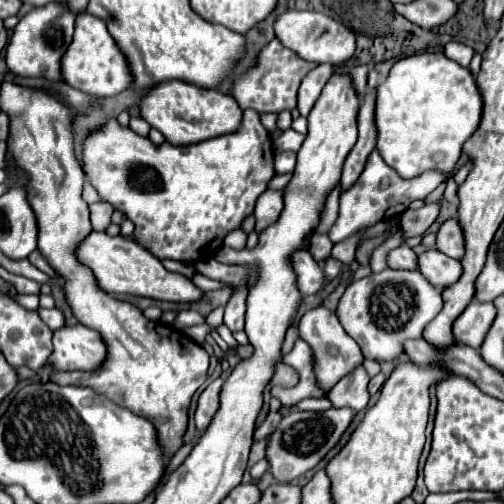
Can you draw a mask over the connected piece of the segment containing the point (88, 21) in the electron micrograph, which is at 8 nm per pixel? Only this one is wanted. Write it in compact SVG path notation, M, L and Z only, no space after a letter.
M80 13L76 17L74 39L66 55L62 57L62 75L70 87L94 97L112 97L132 85L132 73L128 73L128 59L124 57L124 53L120 53L120 47L108 33L106 23L90 13Z

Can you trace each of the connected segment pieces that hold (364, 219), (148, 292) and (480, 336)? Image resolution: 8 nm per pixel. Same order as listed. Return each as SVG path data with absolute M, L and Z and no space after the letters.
M372 151L368 157L368 163L366 163L362 175L358 177L358 181L354 183L354 187L350 187L348 191L344 191L340 195L340 215L328 233L332 243L340 243L340 241L360 233L362 229L376 225L378 221L386 221L386 219L392 219L392 217L404 213L414 199L426 199L426 195L430 195L444 179L446 177L438 171L434 171L434 173L428 171L414 179L402 179L396 175L394 169L390 169L382 161L378 151Z
M90 231L84 241L80 241L76 249L76 257L82 265L94 273L94 279L100 289L106 293L122 293L122 295L140 295L160 301L174 301L174 303L188 303L202 299L202 291L184 275L170 273L164 269L160 259L156 259L150 251L128 237L110 237L104 231Z
M474 299L454 323L456 341L472 349L480 349L490 325L494 323L494 317L496 317L494 303L480 303Z

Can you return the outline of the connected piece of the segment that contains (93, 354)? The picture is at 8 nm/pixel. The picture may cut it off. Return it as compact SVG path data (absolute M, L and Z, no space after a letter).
M84 325L62 327L54 333L54 353L48 359L56 371L94 371L108 355L98 331Z

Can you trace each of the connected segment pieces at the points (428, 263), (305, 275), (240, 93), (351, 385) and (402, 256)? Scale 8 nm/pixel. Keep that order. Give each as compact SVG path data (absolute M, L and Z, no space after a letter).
M428 249L422 255L418 255L418 271L438 289L456 283L458 277L462 275L460 261L450 259L438 249Z
M298 251L292 257L292 263L298 275L298 281L296 281L298 289L304 295L314 295L324 287L324 271L308 251Z
M278 39L264 45L264 49L258 53L258 63L250 67L242 77L234 79L232 83L232 97L238 101L240 109L254 109L258 113L280 113L284 109L292 111L296 107L296 93L302 77L312 69L314 65L308 61L300 61L296 53L290 49L284 49Z
M358 365L348 377L342 377L330 391L328 399L332 407L350 407L352 411L360 411L368 405L368 373L362 365Z
M400 245L398 249L392 249L386 257L390 269L416 269L416 253L408 245Z

